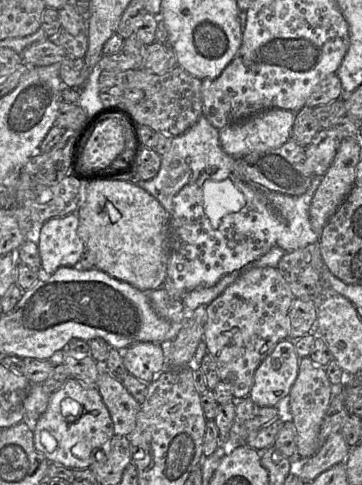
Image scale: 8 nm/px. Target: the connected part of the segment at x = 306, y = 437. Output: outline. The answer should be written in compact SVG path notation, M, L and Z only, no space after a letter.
M309 357L300 359L298 376L287 397L277 405L279 416L284 421L292 421L296 430L296 457L294 465L313 456L320 448L319 431L324 415L333 397L333 385L329 382L323 367L316 365Z

